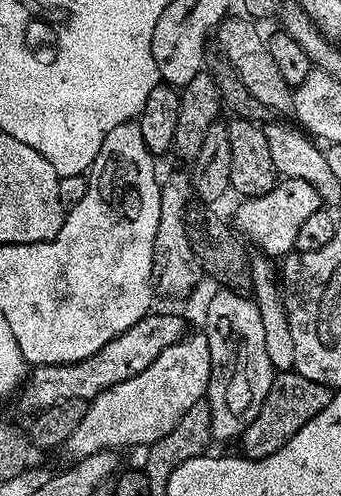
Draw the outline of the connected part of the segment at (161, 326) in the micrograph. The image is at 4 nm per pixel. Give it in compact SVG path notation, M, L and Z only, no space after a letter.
M148 312L133 327L129 327L121 335L109 339L97 355L72 365L36 365L18 394L19 401L30 411L38 411L53 407L53 403L61 403L61 399L85 399L90 402L101 391L113 387L117 383L125 383L125 379L133 379L133 375L141 375L165 347L173 347L185 336L183 321L171 313Z

